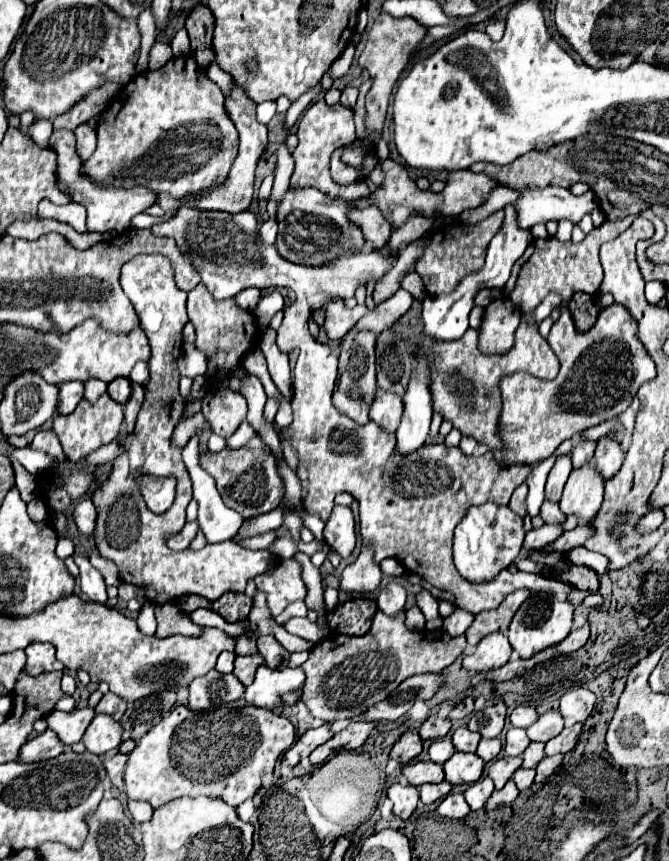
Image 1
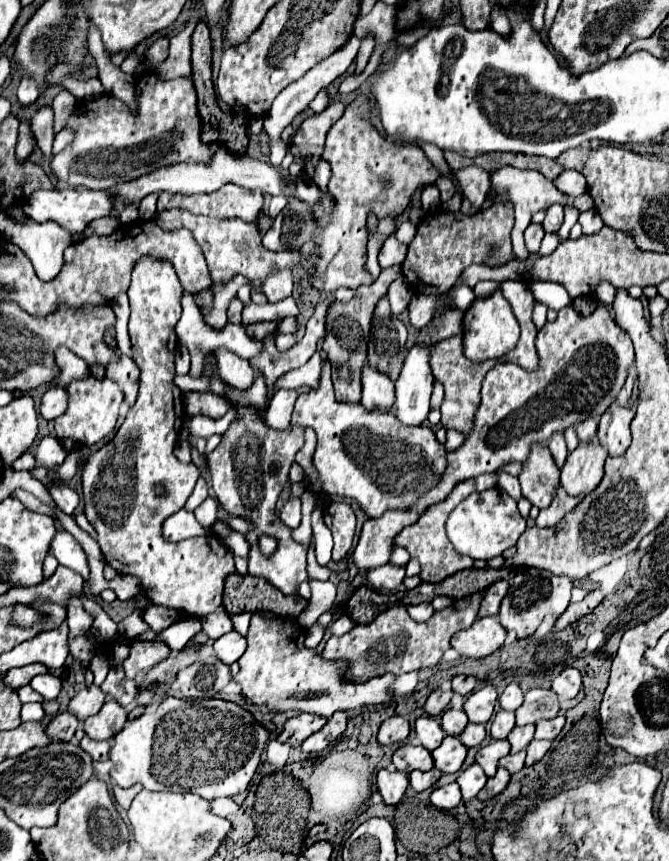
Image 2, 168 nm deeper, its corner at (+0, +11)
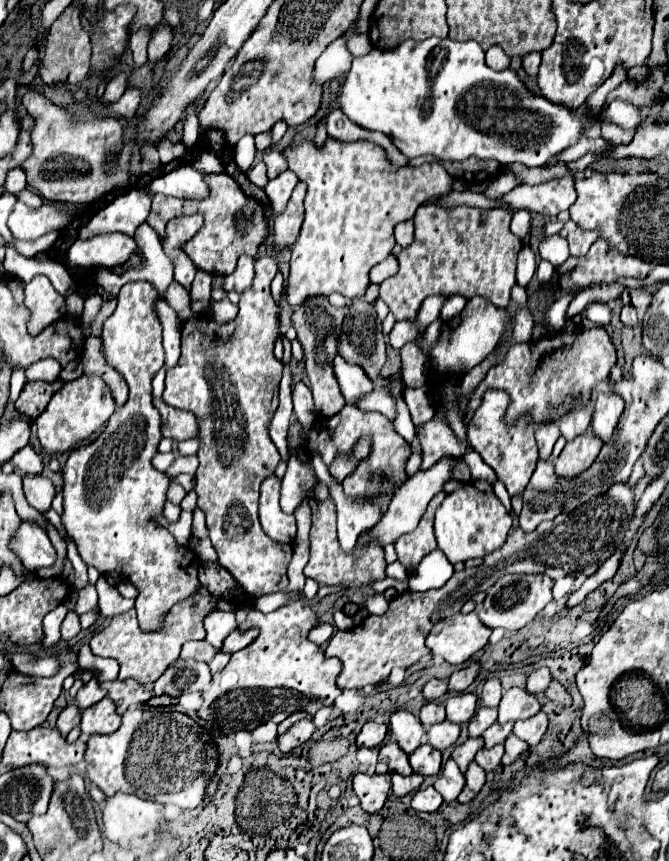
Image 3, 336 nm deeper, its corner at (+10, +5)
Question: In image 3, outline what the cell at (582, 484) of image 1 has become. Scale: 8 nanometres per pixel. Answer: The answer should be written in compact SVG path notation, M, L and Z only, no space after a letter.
M591 430L567 442L563 452L557 458L555 474L559 478L577 478L581 472L585 472L595 462L595 456L599 456L601 446L603 442Z

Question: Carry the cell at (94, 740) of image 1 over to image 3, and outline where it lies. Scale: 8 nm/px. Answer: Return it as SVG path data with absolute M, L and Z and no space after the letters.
M111 698L99 700L95 706L81 714L81 736L89 738L93 734L113 734L121 726L121 716L115 712Z

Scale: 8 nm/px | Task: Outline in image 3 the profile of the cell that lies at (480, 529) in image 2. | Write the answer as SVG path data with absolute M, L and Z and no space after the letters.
M471 480L465 488L451 492L435 512L435 536L439 550L451 564L469 558L485 558L487 554L503 548L511 530L511 514L499 502L489 482Z

